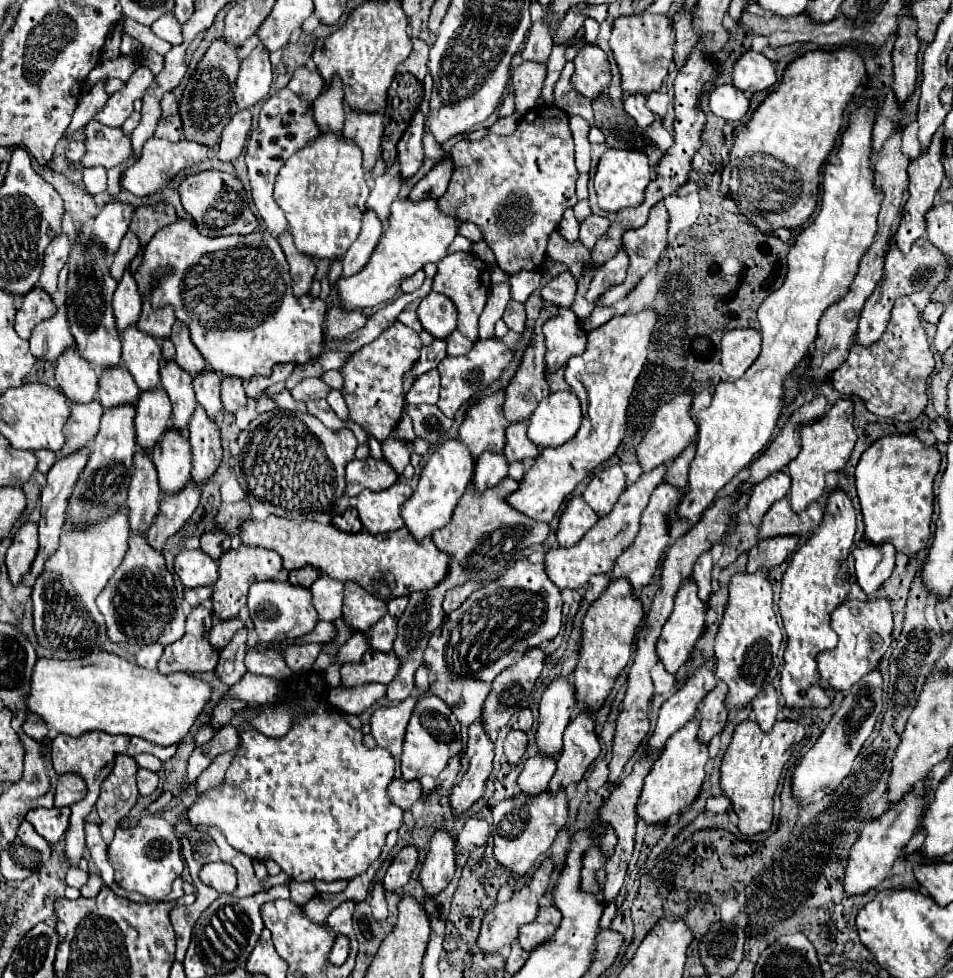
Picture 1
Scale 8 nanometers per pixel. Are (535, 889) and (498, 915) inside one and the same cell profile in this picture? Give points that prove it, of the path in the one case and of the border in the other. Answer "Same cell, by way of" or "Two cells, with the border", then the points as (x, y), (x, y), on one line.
Same cell, by way of (518, 902)

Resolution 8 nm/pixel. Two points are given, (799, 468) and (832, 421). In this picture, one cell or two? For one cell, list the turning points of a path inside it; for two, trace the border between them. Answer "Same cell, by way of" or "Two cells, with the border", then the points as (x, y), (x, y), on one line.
Same cell, by way of (804, 466), (827, 442)

